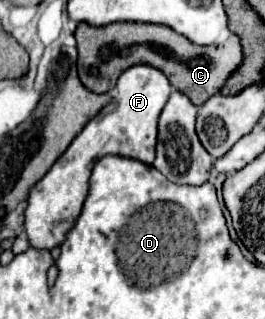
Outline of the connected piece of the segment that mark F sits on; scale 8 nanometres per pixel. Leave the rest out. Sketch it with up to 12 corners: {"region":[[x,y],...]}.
{"region":[[132,65],[116,99],[32,187],[24,229],[52,249],[82,211],[96,159],[152,165],[172,85]]}

